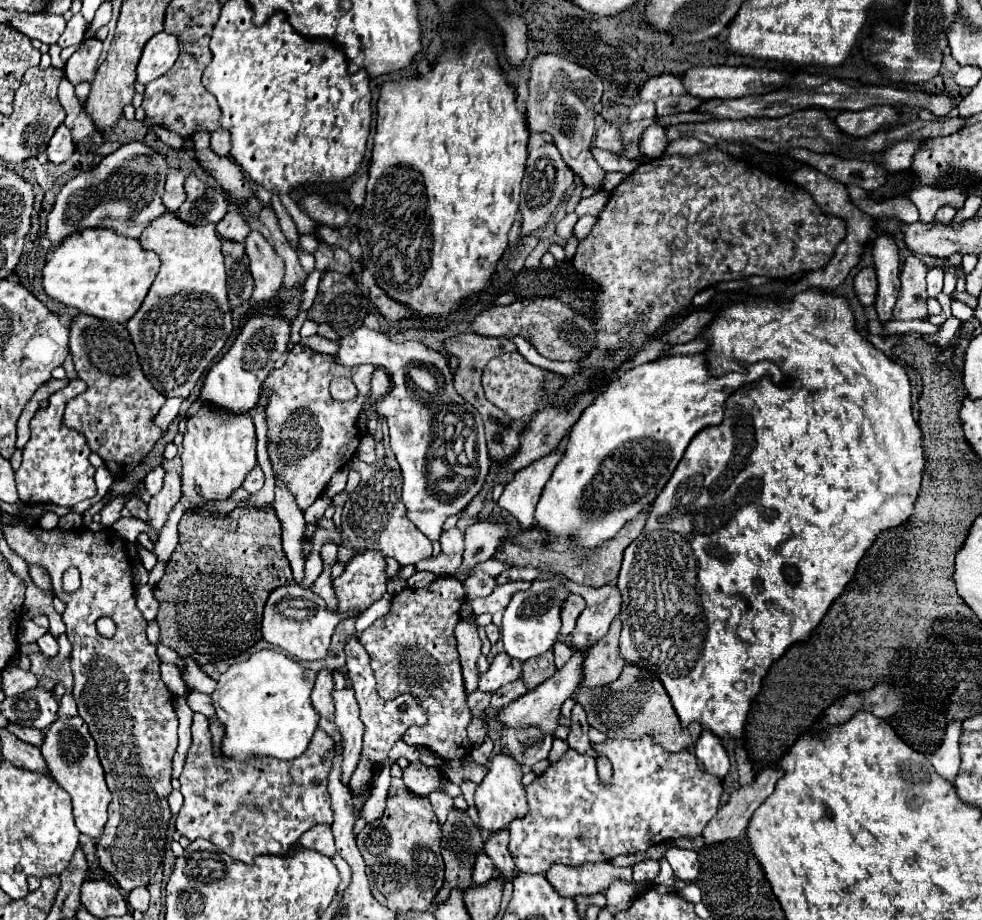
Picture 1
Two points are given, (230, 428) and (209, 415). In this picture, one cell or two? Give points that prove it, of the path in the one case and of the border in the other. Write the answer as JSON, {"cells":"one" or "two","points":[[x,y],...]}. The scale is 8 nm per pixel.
{"cells":"one","points":[[220,421]]}

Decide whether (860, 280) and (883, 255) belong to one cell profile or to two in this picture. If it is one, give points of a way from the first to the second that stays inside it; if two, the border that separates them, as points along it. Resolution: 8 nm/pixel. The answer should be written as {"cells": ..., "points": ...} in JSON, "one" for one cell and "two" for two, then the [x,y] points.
{"cells":"two","points":[[874,268],[877,273],[878,282],[875,306]]}

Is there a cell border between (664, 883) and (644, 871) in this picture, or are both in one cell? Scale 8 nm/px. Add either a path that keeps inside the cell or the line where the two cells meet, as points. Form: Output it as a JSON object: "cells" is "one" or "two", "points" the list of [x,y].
{"cells":"two","points":[[652,885],[654,879],[656,879],[656,877],[659,875],[658,862]]}

